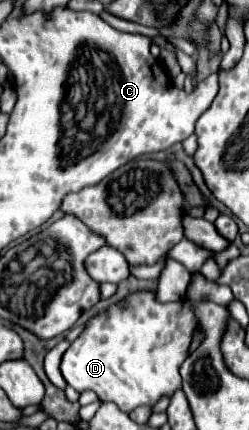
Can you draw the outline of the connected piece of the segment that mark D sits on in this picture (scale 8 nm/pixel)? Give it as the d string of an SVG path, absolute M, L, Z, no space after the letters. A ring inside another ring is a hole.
M137 289L101 313L93 315L83 333L69 345L61 361L61 373L65 381L79 393L95 391L101 401L115 401L125 413L141 405L155 405L161 397L171 397L181 387L179 365L189 357L189 343L193 341L193 329L199 319L195 309L187 301L161 303L155 289Z

